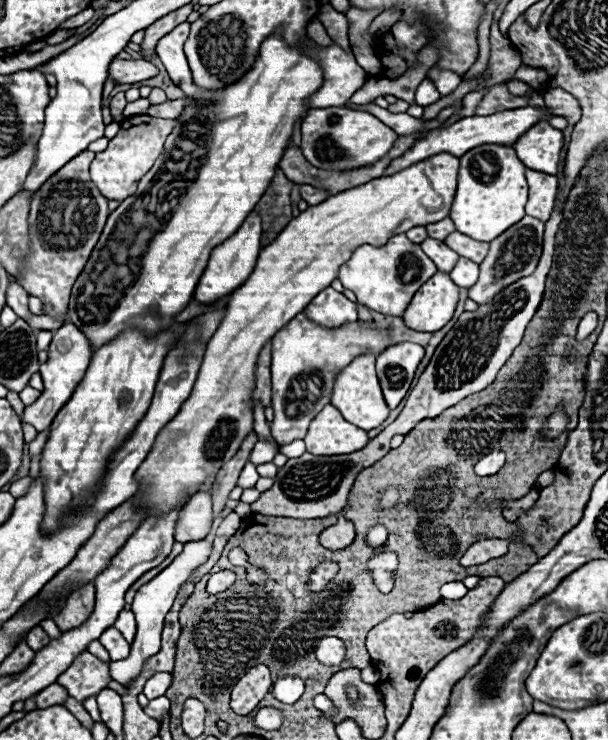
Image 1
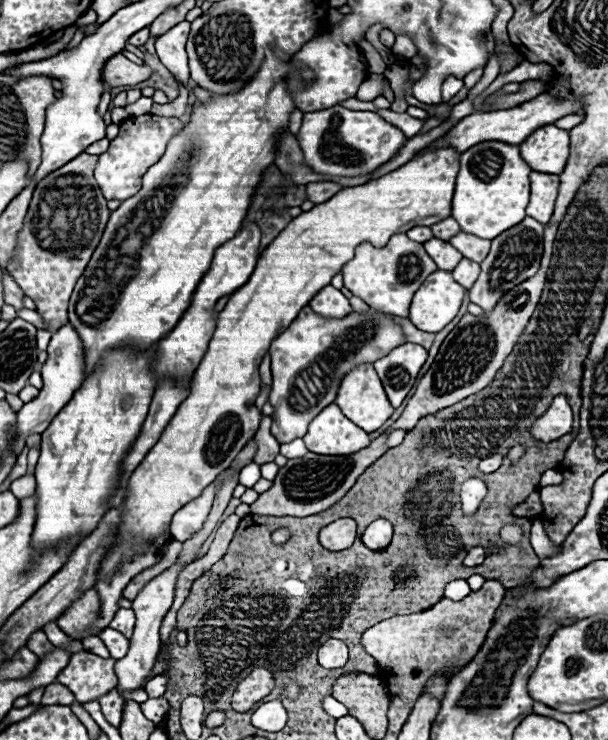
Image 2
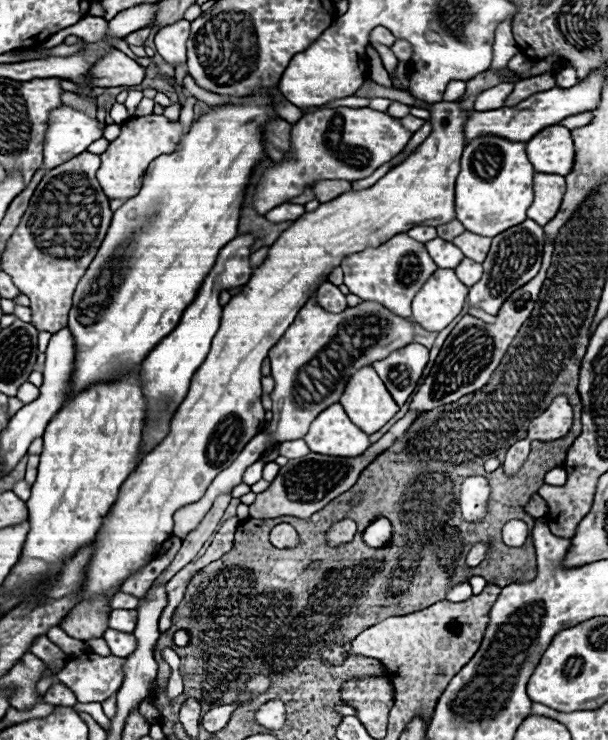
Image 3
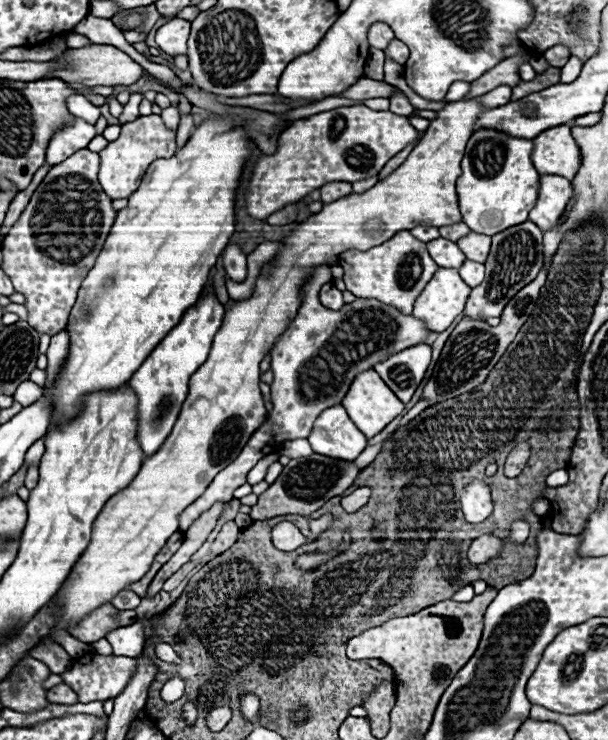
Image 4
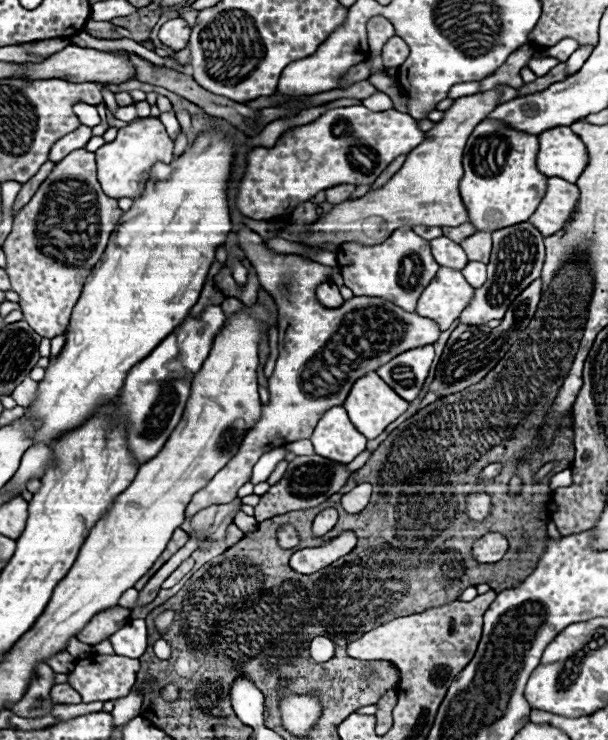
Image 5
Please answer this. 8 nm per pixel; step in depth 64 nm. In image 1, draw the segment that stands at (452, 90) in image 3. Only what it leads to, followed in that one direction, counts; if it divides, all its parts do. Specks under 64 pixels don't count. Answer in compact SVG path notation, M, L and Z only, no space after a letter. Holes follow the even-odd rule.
M432 66L432 68L428 70L426 78L430 78L430 80L436 84L438 92L440 92L442 96L448 96L452 90L456 90L456 86L458 86L460 80L462 80L458 74L450 72L450 70L444 70L444 68L438 68L438 66Z

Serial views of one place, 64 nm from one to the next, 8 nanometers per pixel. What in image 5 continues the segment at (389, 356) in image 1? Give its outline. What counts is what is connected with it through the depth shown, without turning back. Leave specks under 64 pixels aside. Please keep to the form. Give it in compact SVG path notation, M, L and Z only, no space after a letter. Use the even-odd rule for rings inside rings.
M420 346L398 354L396 358L380 366L376 372L400 398L412 402L428 376L432 360L434 360L434 348Z

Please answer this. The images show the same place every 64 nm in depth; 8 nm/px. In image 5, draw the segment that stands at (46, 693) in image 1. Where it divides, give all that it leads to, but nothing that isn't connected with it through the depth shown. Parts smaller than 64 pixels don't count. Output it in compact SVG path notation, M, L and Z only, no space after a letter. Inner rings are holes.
M56 684L50 690L50 698L58 704L58 702L82 702L80 694L70 686L70 684Z

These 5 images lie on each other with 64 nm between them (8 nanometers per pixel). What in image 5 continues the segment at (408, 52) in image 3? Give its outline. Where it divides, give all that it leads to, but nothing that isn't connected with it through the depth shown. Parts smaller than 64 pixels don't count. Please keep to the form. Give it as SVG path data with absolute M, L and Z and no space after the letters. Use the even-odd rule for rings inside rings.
M392 36L382 50L382 58L384 58L384 66L388 66L388 68L400 66L408 58L406 42L402 42L402 38L398 38L398 36Z

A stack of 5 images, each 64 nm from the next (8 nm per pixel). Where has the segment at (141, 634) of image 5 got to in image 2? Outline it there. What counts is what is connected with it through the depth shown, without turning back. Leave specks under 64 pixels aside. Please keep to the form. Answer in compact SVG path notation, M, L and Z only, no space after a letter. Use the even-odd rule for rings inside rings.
M112 628L102 630L100 640L106 644L110 656L116 660L123 658L130 648L130 640L124 634L120 634L118 630L112 630Z

